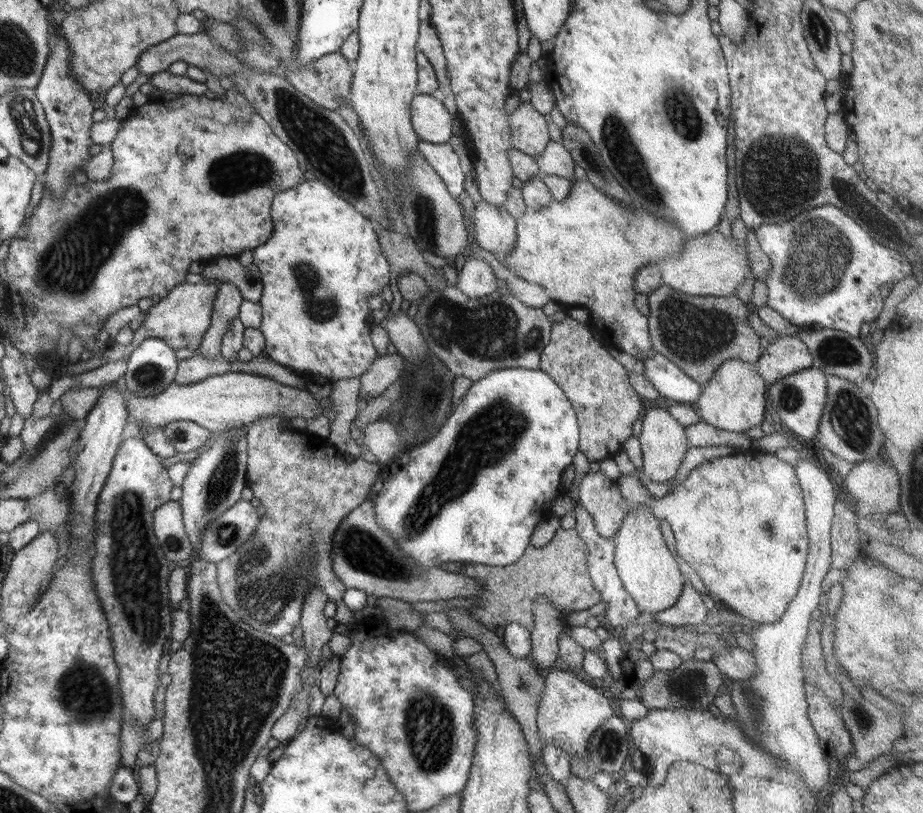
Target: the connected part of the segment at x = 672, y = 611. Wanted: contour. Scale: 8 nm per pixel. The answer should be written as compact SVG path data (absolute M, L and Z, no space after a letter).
M686 580L682 589L682 594L678 602L672 608L657 612L653 618L653 622L659 624L668 624L668 626L694 626L706 620L711 609L707 608L702 596L692 585Z

